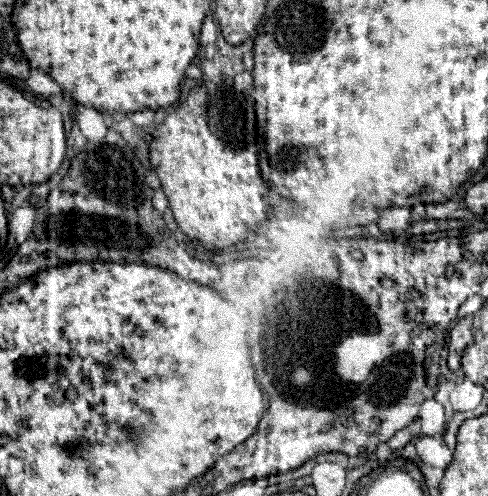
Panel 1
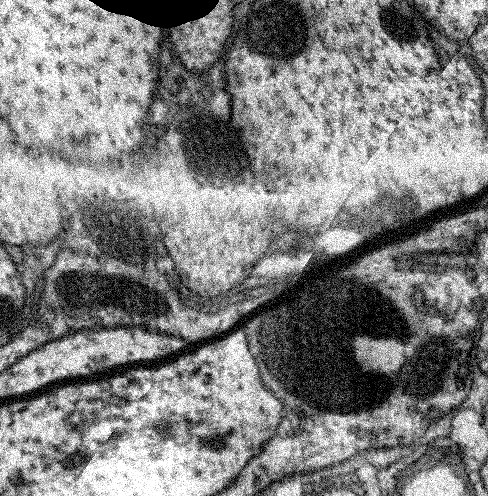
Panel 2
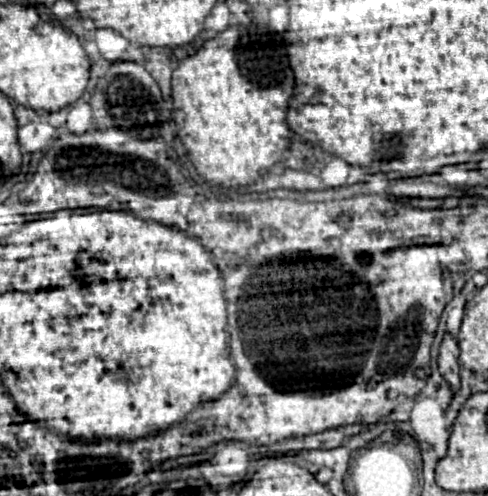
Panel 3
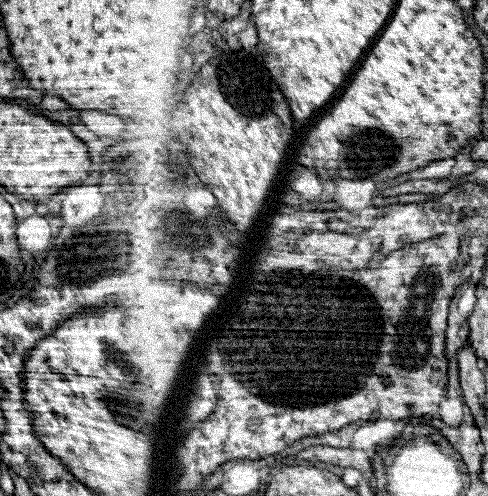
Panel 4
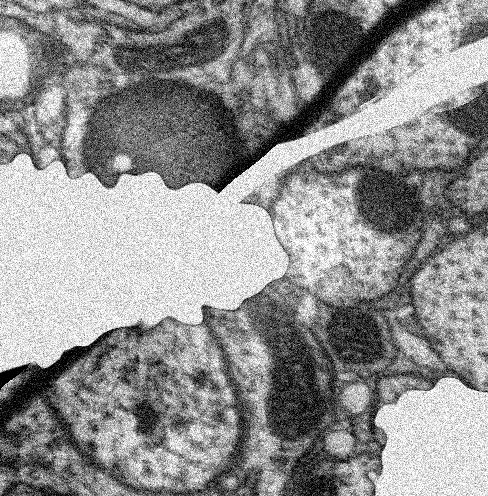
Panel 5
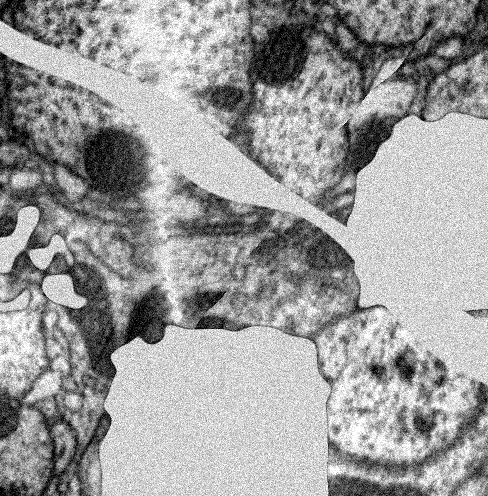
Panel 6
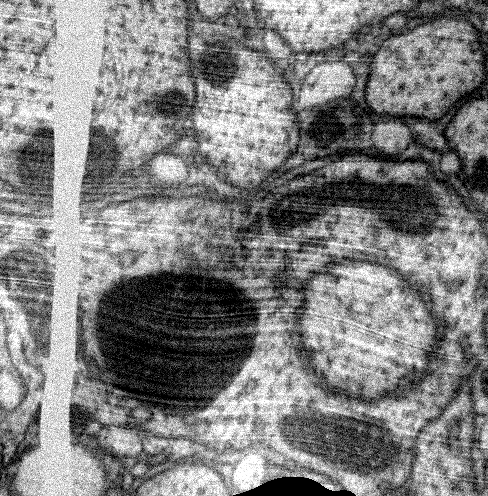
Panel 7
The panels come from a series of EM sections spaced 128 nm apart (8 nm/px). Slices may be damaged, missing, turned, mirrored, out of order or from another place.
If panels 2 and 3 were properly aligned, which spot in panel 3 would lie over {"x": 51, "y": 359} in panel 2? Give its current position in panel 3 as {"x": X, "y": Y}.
{"x": 43, "y": 229}

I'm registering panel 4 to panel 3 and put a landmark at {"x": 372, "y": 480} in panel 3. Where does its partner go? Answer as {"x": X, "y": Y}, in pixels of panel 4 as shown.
{"x": 403, "y": 484}

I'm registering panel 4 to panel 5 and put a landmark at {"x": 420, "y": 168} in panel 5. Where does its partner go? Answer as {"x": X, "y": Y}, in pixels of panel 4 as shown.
{"x": 262, "y": 31}

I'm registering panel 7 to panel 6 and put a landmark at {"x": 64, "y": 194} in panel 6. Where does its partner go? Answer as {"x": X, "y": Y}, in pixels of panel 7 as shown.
{"x": 1, "y": 201}

